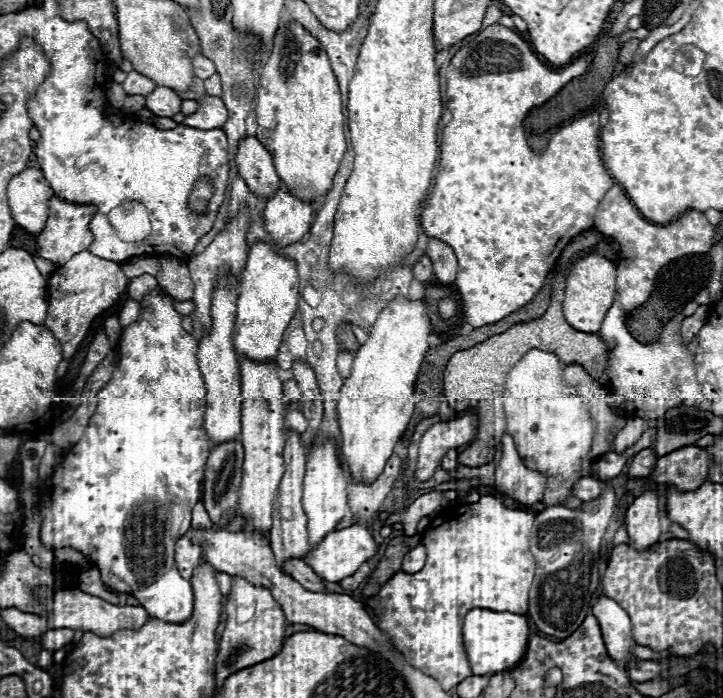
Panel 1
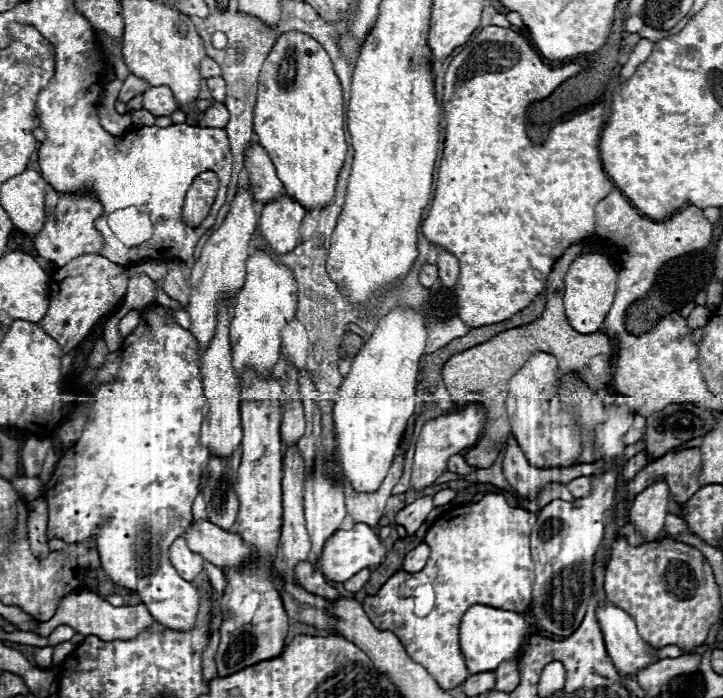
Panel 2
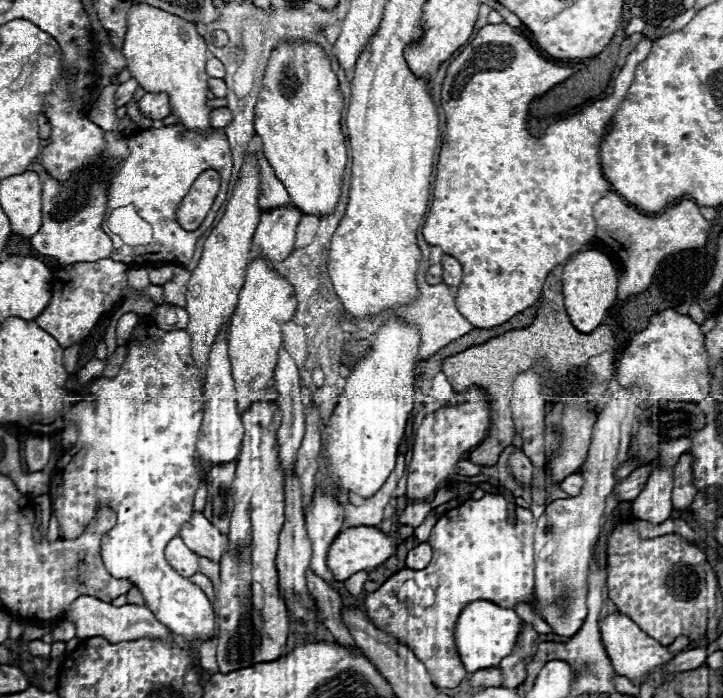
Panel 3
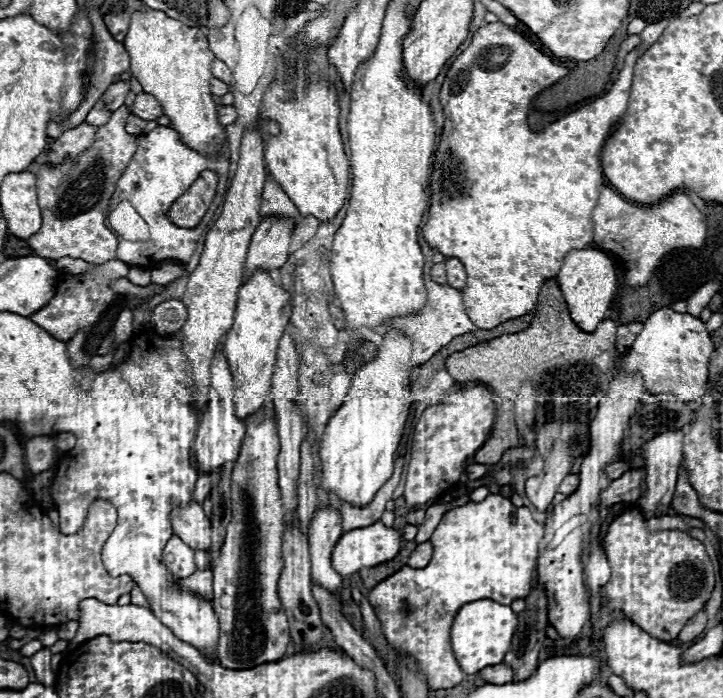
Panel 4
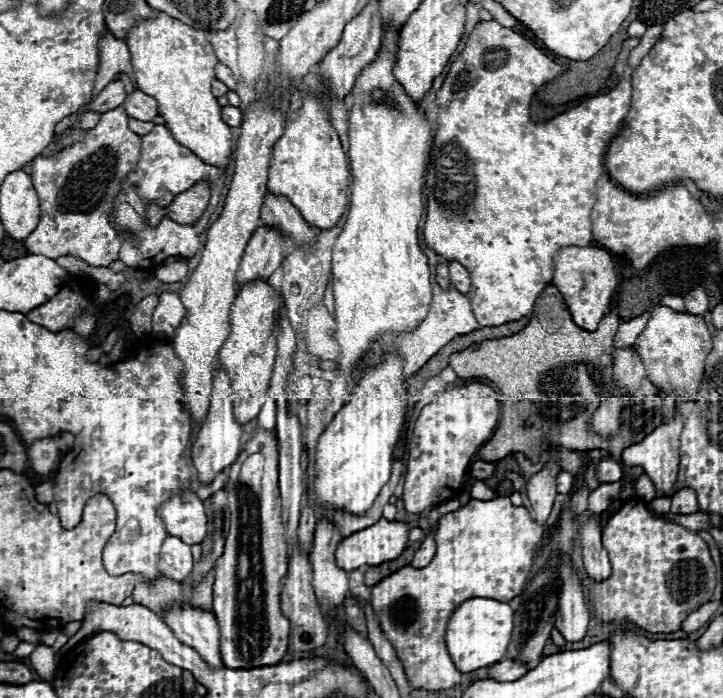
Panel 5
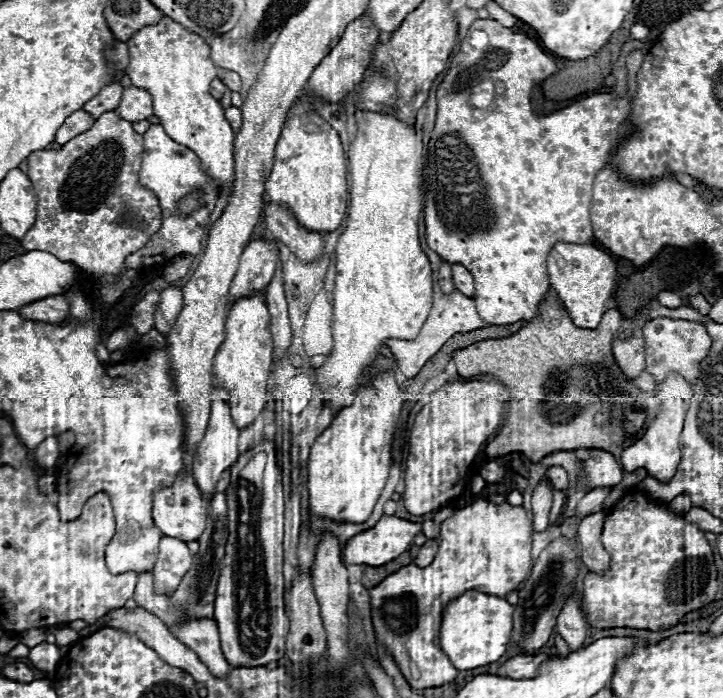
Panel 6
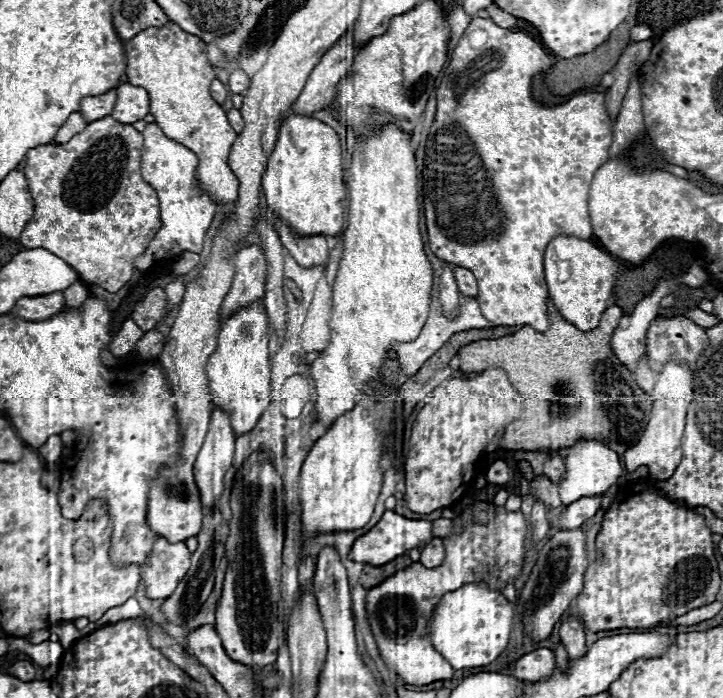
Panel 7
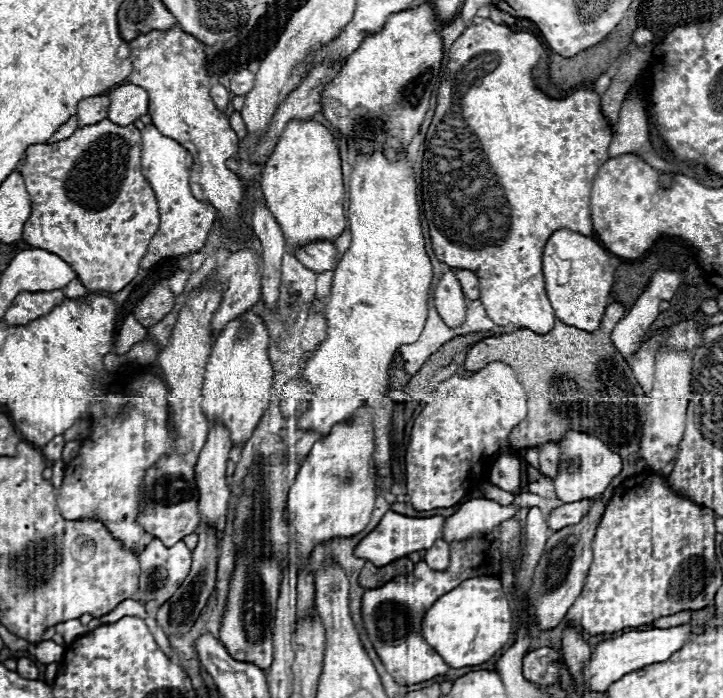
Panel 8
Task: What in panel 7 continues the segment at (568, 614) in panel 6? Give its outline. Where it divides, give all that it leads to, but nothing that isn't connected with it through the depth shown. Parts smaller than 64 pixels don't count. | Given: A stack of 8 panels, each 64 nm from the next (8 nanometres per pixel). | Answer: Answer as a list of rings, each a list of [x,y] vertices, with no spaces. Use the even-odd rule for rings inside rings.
[[[568,616],[564,618],[560,626],[560,640],[568,652],[568,660],[582,658],[586,654],[586,642],[584,642],[584,626],[578,618]]]

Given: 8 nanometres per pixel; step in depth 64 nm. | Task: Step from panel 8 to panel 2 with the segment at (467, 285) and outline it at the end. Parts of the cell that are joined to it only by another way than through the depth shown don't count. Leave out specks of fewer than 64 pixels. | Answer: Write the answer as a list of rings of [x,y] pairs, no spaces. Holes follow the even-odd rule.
[[[440,248],[438,252],[438,272],[440,272],[440,280],[446,288],[454,286],[458,282],[458,276],[460,276],[460,268],[458,268],[458,260]]]

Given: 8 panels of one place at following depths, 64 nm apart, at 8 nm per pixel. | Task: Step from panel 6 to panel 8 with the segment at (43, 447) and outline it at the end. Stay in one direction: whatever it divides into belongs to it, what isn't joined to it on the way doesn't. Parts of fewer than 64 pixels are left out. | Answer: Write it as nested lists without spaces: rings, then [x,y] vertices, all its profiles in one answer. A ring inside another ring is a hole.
[[[54,436],[54,438],[42,448],[42,452],[44,452],[44,456],[46,456],[50,462],[54,462],[54,460],[58,460],[58,458],[62,456],[64,444],[66,444],[64,436]]]

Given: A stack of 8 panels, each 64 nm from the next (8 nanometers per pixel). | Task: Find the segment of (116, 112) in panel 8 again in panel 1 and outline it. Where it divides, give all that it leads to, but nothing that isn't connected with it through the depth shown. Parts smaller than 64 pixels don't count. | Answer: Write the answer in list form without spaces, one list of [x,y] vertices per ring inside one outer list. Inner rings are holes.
[[[156,86],[154,92],[146,96],[146,108],[156,116],[172,118],[174,114],[180,112],[180,106],[182,106],[182,98],[166,86]]]

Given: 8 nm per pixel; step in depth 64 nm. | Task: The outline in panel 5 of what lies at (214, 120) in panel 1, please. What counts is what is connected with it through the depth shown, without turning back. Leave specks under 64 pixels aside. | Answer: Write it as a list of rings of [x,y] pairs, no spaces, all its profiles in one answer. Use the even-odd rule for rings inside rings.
[[[224,106],[222,108],[222,120],[228,126],[240,126],[240,108],[236,108],[236,106]]]

